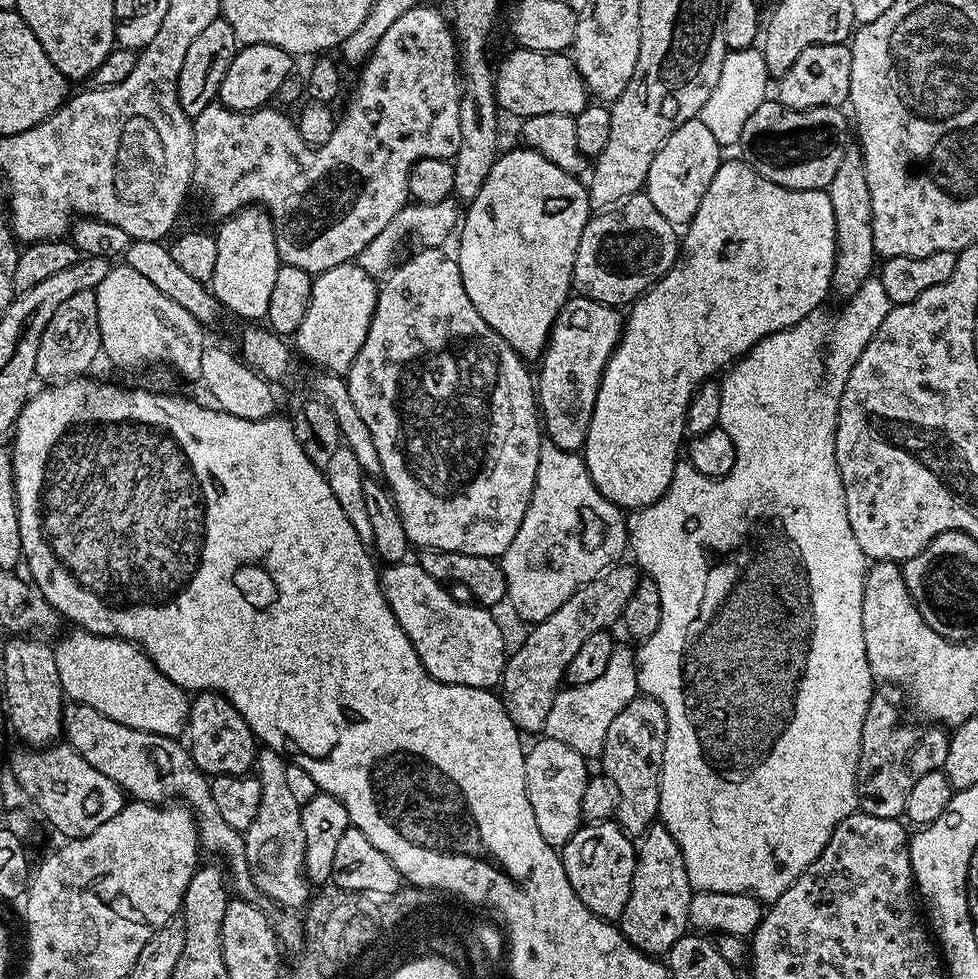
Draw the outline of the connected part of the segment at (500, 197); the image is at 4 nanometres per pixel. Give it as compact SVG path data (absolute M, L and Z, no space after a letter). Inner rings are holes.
M519 147L497 155L486 186L467 205L458 259L474 310L521 358L532 362L543 353L556 315L570 299L574 254L590 209L583 179L558 170L541 152Z

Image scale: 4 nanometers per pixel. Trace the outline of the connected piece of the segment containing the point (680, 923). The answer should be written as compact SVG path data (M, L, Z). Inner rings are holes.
M653 822L638 840L630 898L626 898L626 910L622 910L618 921L620 933L646 955L663 957L670 946L689 931L693 891L682 850L674 834L670 834L664 824Z

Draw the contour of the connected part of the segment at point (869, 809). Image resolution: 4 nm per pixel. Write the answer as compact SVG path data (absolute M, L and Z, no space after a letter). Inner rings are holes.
M880 694L873 695L862 722L860 757L856 763L856 802L859 811L874 818L894 820L903 817L910 790L926 774L943 769L949 733L940 726L915 723L904 720L894 701Z

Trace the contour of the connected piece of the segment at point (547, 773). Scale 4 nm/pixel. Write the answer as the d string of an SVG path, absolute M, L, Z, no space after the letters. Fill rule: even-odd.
M540 738L533 748L527 749L524 757L526 772L526 794L530 798L530 807L534 810L534 822L538 822L538 831L542 838L557 850L581 827L582 790L590 778L585 758L563 742Z

